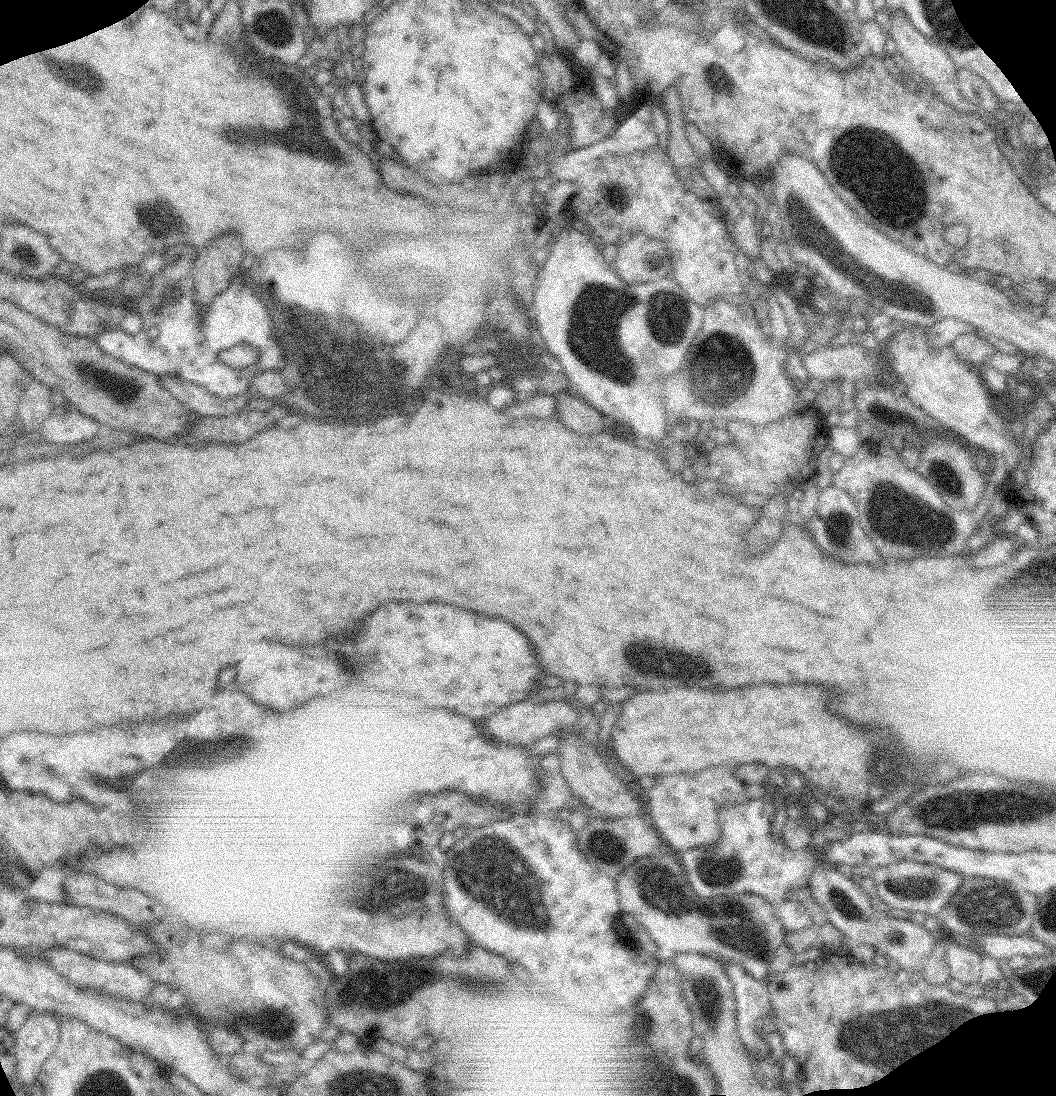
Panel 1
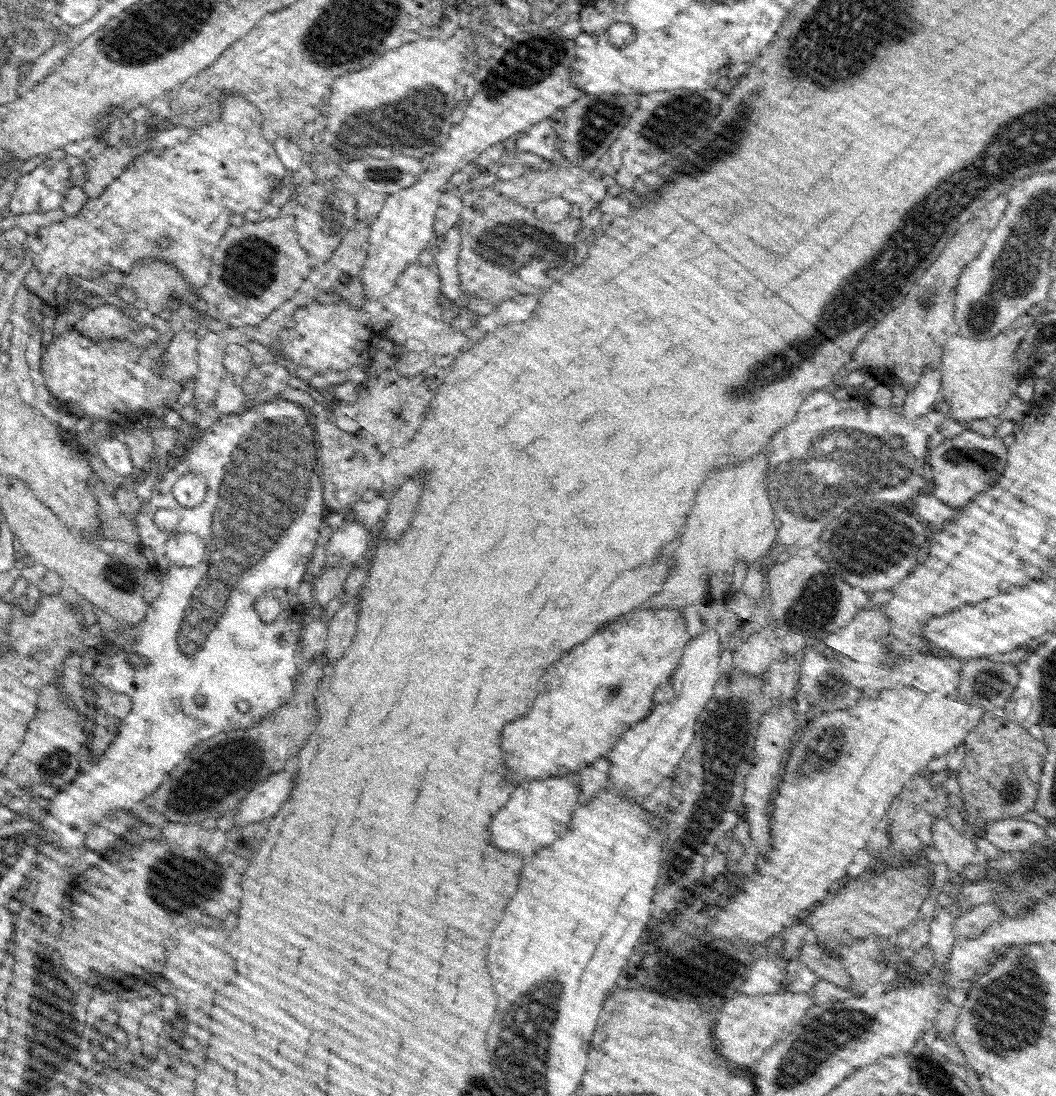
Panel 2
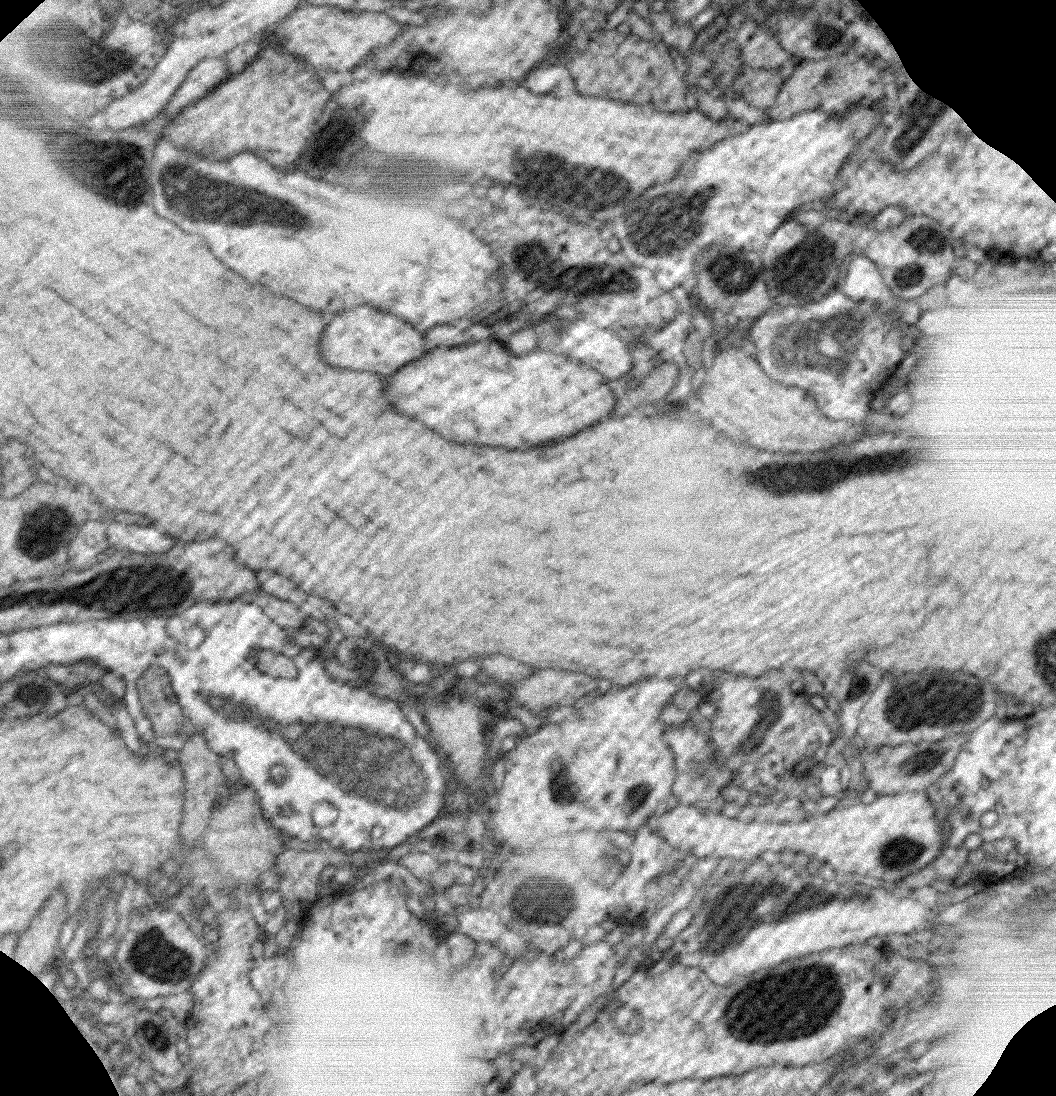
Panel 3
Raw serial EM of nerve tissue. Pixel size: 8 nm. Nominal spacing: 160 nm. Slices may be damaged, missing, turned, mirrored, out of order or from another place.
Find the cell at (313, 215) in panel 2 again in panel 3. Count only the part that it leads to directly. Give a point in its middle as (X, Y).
(603, 862)

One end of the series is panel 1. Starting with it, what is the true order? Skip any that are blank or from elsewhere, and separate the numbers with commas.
1, 3, 2

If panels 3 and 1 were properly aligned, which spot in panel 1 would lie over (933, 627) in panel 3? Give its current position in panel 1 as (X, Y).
(891, 581)

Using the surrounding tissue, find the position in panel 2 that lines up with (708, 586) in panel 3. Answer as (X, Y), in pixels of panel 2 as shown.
(590, 375)

